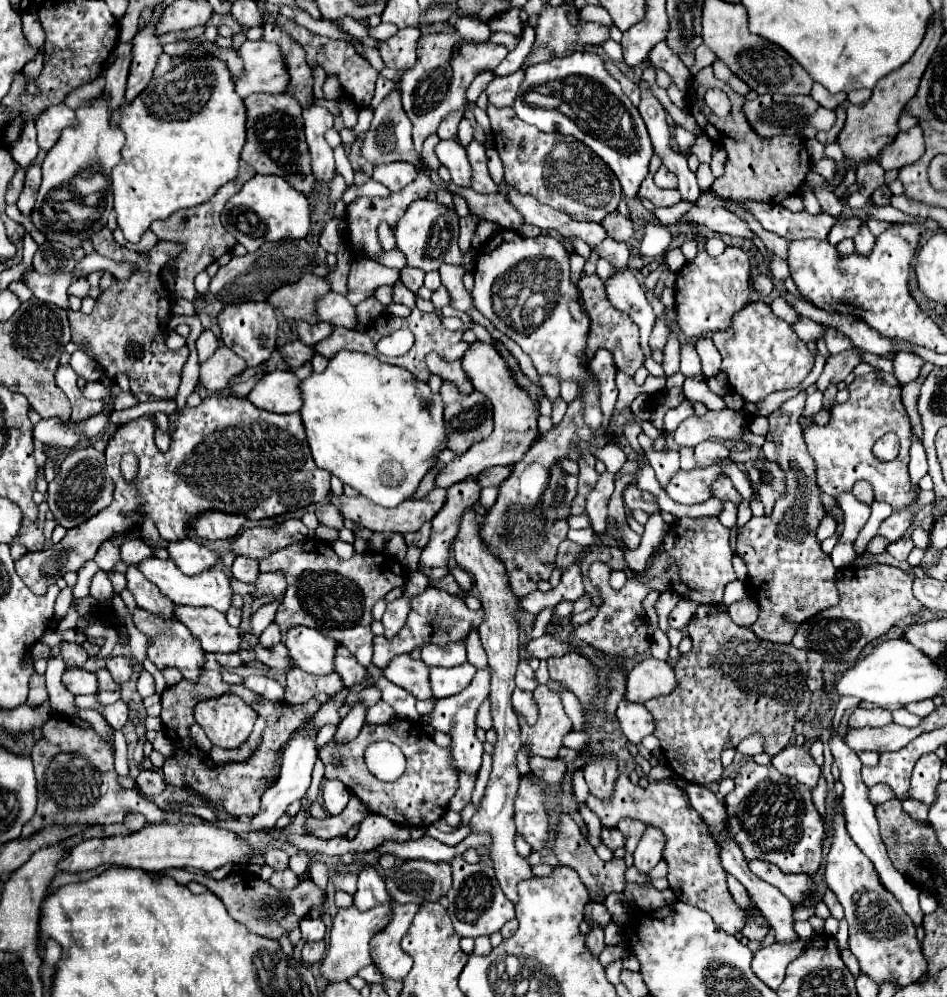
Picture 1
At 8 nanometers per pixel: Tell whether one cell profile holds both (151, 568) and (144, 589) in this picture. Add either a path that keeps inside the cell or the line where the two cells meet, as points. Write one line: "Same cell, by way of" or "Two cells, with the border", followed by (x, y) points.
Two cells, with the border (136, 565), (137, 569), (150, 582), (153, 582), (158, 587), (158, 590), (175, 605)

